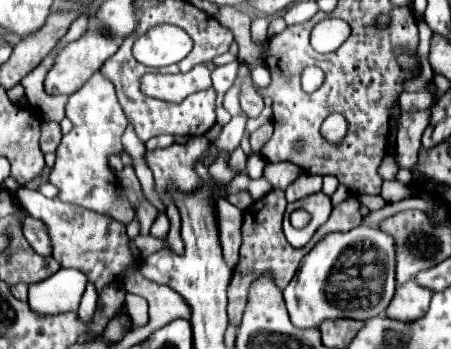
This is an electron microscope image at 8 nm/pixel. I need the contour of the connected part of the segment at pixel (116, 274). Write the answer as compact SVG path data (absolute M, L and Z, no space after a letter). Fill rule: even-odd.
M19 188L17 198L23 206L27 206L27 212L31 216L45 222L55 260L59 260L63 268L81 270L97 286L97 290L101 290L109 282L121 280L125 270L135 264L135 258L131 256L127 246L129 238L125 234L125 224L115 220L113 216L91 212L87 208L61 202L59 198L45 198L37 190L29 188Z

